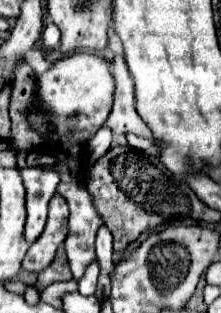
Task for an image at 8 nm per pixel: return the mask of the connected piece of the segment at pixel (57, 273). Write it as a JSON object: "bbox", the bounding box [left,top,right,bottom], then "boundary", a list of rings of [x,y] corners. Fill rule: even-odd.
{"bbox":[37,246,71,290],"boundary":[[[59,246],[57,248],[57,254],[55,254],[55,260],[39,274],[37,278],[37,288],[43,290],[45,286],[57,282],[57,280],[71,280],[71,270],[69,270],[69,264],[67,264],[67,254],[65,254],[65,248]]]}

